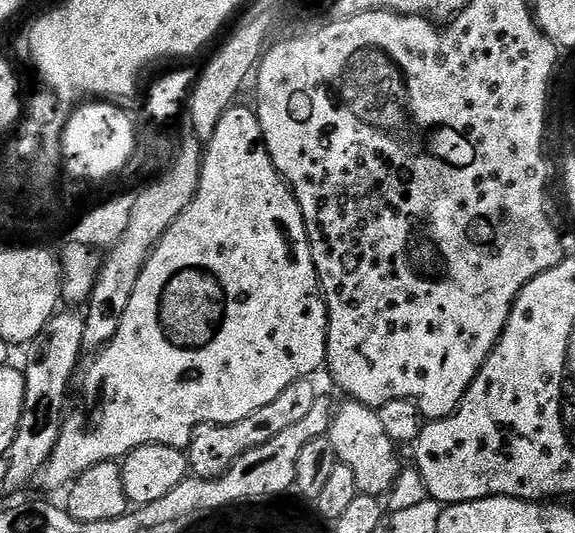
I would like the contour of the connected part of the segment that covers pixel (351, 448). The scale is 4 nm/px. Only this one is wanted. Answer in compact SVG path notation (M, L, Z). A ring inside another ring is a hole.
M348 398L345 404L335 409L332 425L328 428L327 438L334 446L334 454L339 463L345 464L354 474L357 490L362 496L387 497L402 471L398 446L386 434L379 411L359 404Z

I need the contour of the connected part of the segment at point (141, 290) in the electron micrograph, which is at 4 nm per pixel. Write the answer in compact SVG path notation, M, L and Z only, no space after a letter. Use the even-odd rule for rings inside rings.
M240 107L228 108L222 114L222 118L218 118L218 126L214 126L214 134L206 141L206 147L202 152L200 185L196 197L168 227L160 243L148 257L146 266L138 278L138 286L134 286L134 294L130 294L130 306L126 306L126 314L122 314L122 326L118 326L118 334L114 334L110 343L91 357L92 365L84 372L81 412L76 412L73 416L71 413L65 419L58 438L58 446L54 446L54 454L49 458L48 466L42 473L42 480L52 488L63 489L71 485L77 476L90 470L90 466L98 466L98 462L123 461L124 457L130 454L130 450L138 446L157 444L187 449L198 426L242 422L242 418L250 418L254 410L262 410L262 406L274 402L274 398L278 398L278 394L282 394L286 386L315 377L315 372L325 367L328 358L328 308L324 305L324 293L320 290L320 279L314 266L302 210L266 150L262 126L255 111L251 107Z

